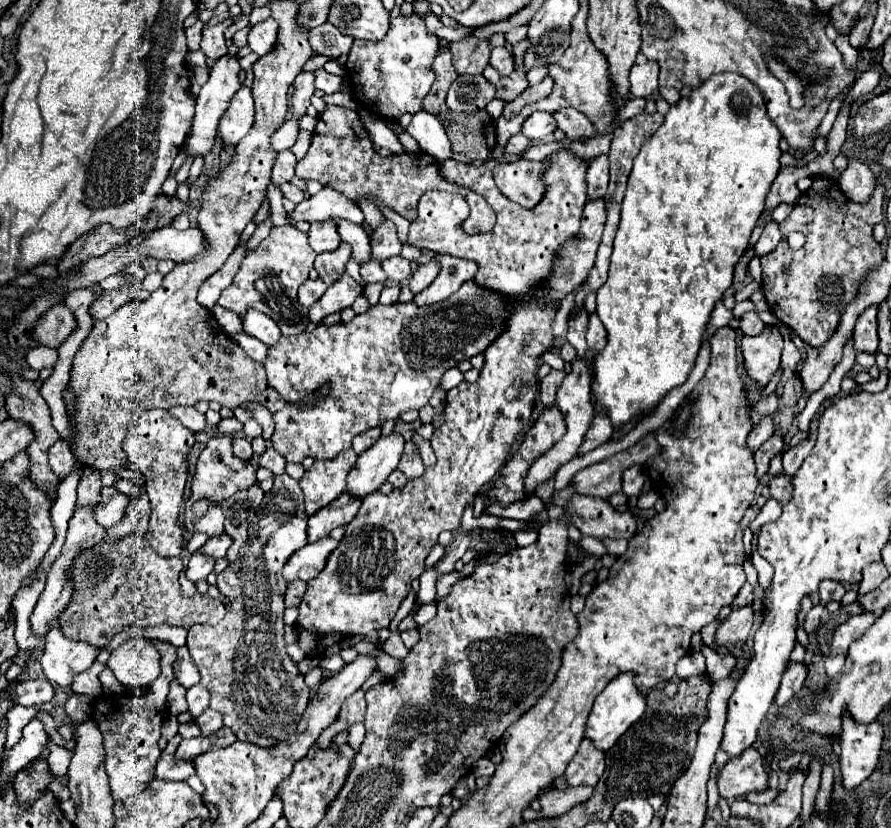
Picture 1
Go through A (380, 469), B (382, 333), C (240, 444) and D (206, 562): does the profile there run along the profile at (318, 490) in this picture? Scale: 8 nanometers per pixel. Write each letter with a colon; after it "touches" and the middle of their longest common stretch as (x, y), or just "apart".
A: touches (349, 471)
B: touches (334, 456)
C: apart
D: apart

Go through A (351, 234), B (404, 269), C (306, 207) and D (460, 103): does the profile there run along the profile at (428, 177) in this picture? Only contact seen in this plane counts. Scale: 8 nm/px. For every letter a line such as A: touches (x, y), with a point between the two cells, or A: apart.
A: apart
B: apart
C: touches (341, 192)
D: apart

